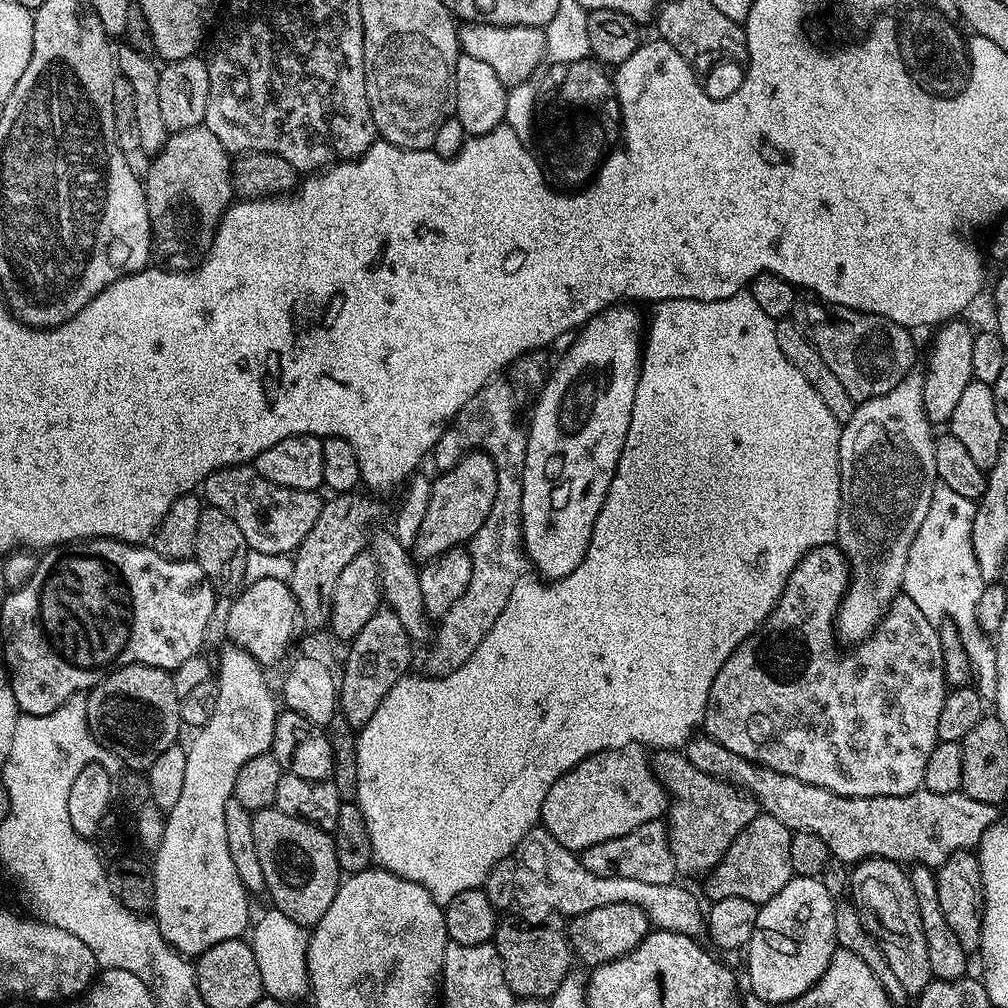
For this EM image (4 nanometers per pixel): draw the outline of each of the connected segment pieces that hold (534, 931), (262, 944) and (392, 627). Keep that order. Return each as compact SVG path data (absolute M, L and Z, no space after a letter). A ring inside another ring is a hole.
M552 918L549 924L501 923L496 929L494 943L502 958L502 970L506 974L508 988L517 998L552 997L574 964L566 924L560 918Z
M275 910L255 921L250 932L250 943L254 958L258 962L258 974L262 974L262 986L265 996L273 996L285 1002L307 997L308 987L308 937L309 929L298 922L290 922L286 914ZM256 928L256 929L255 929Z
M382 606L374 614L374 618L370 618L370 622L366 622L366 626L362 626L362 630L358 630L358 634L352 637L347 648L348 657L344 660L344 673L339 673L338 676L338 712L343 720L350 722L352 728L359 730L366 726L366 722L370 722L370 718L374 718L374 710L382 706L382 698L390 694L392 687L403 676L409 675L411 668L408 667L412 664L414 642L406 634L402 622L398 622L398 614L394 614L391 607Z

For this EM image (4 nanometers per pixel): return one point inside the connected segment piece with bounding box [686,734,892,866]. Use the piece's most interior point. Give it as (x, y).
(853, 830)

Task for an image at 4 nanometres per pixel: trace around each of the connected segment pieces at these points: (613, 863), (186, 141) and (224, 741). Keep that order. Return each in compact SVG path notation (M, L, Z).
M660 822L643 824L638 830L610 842L598 842L598 846L585 848L579 857L590 874L598 874L602 878L636 878L638 882L670 884L678 876L676 859L668 848L668 830Z
M201 126L171 133L160 152L151 157L149 164L152 165L148 168L148 177L145 175L142 183L155 255L164 259L165 269L191 272L204 259L224 211L234 200L230 153L222 146L222 142L218 142L218 138L214 138L211 130Z
M228 646L228 649L221 654L218 677L215 679L220 689L214 714L210 714L203 728L193 735L196 737L193 738L192 745L187 745L182 794L178 798L178 803L174 805L174 810L166 814L164 836L154 852L156 861L150 864L152 878L150 912L154 917L156 929L162 934L166 943L185 958L198 958L203 952L210 950L210 946L218 946L218 942L239 940L250 928L250 920L248 924L250 893L238 874L238 866L234 866L234 858L230 856L230 842L226 842L226 806L228 801L233 799L236 779L242 766L246 766L246 762L250 762L256 756L263 756L273 751L278 700L277 697L276 700L272 697L264 672L262 665L242 648Z

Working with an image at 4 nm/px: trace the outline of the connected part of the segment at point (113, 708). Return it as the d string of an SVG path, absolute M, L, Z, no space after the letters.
M126 664L109 671L87 693L88 729L128 770L147 770L162 750L177 743L176 735L182 731L182 725L172 678L173 673L162 668Z

